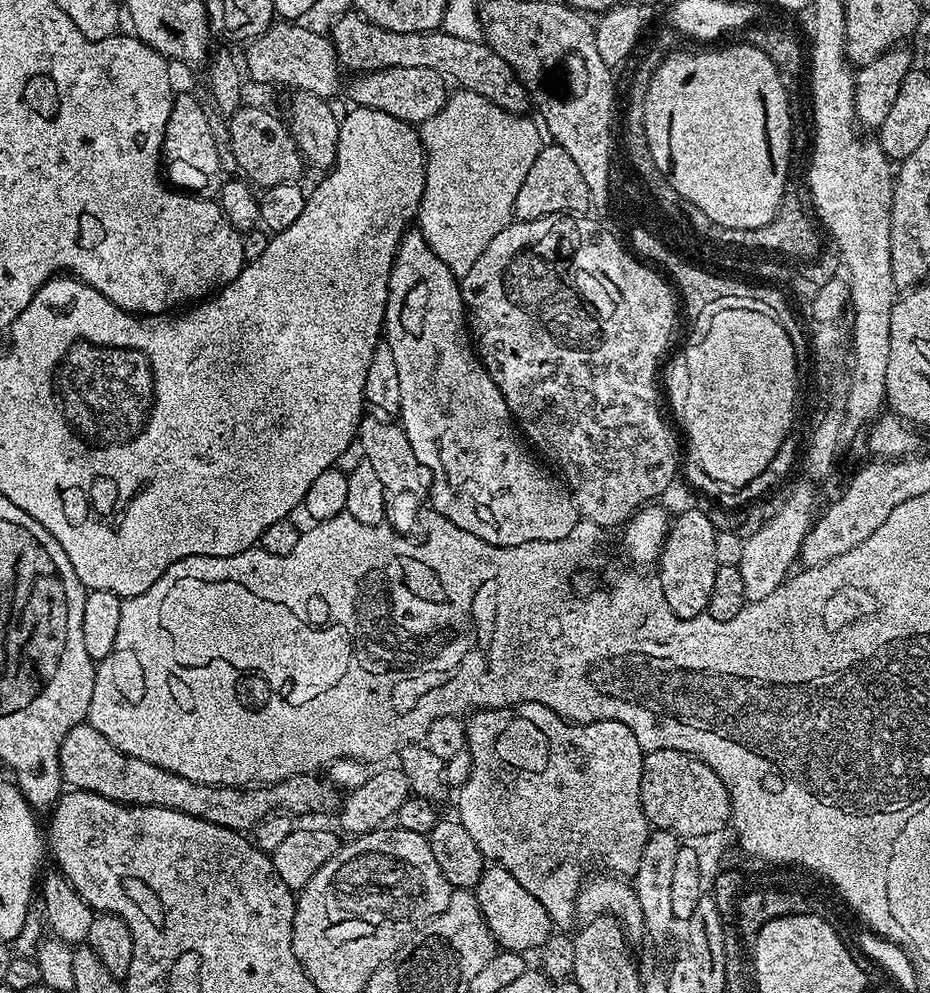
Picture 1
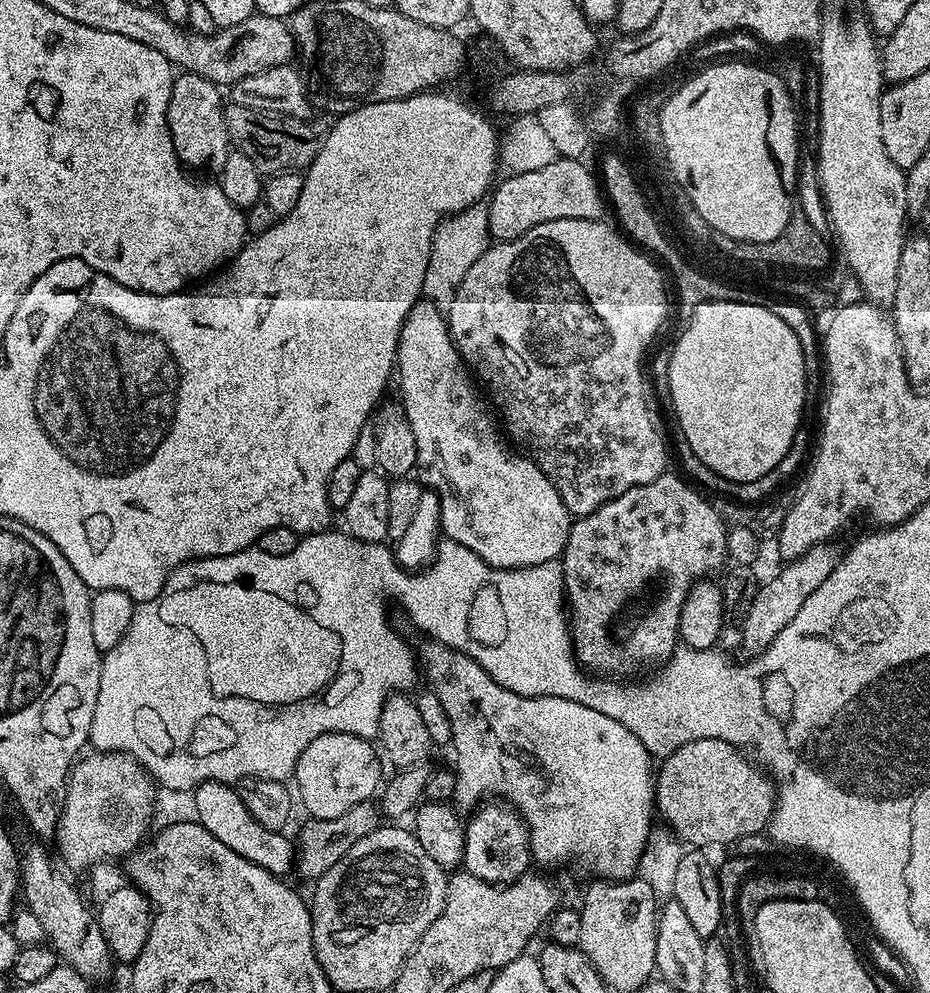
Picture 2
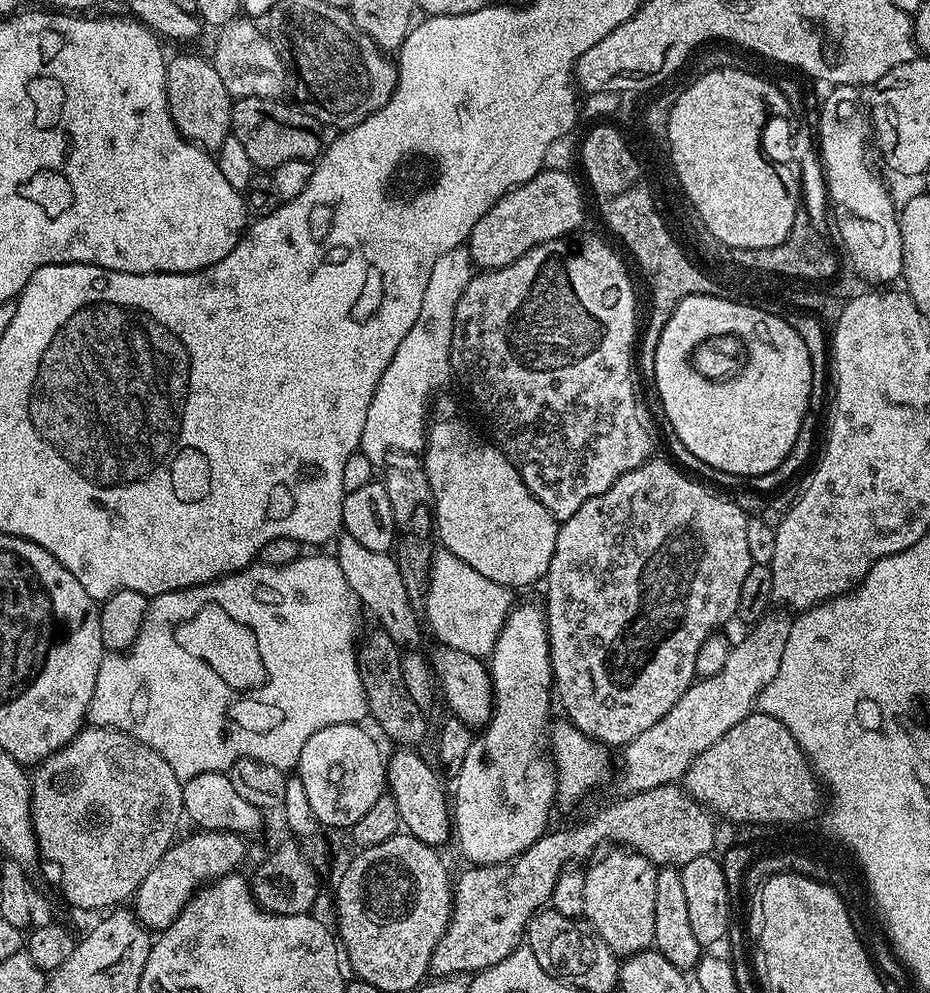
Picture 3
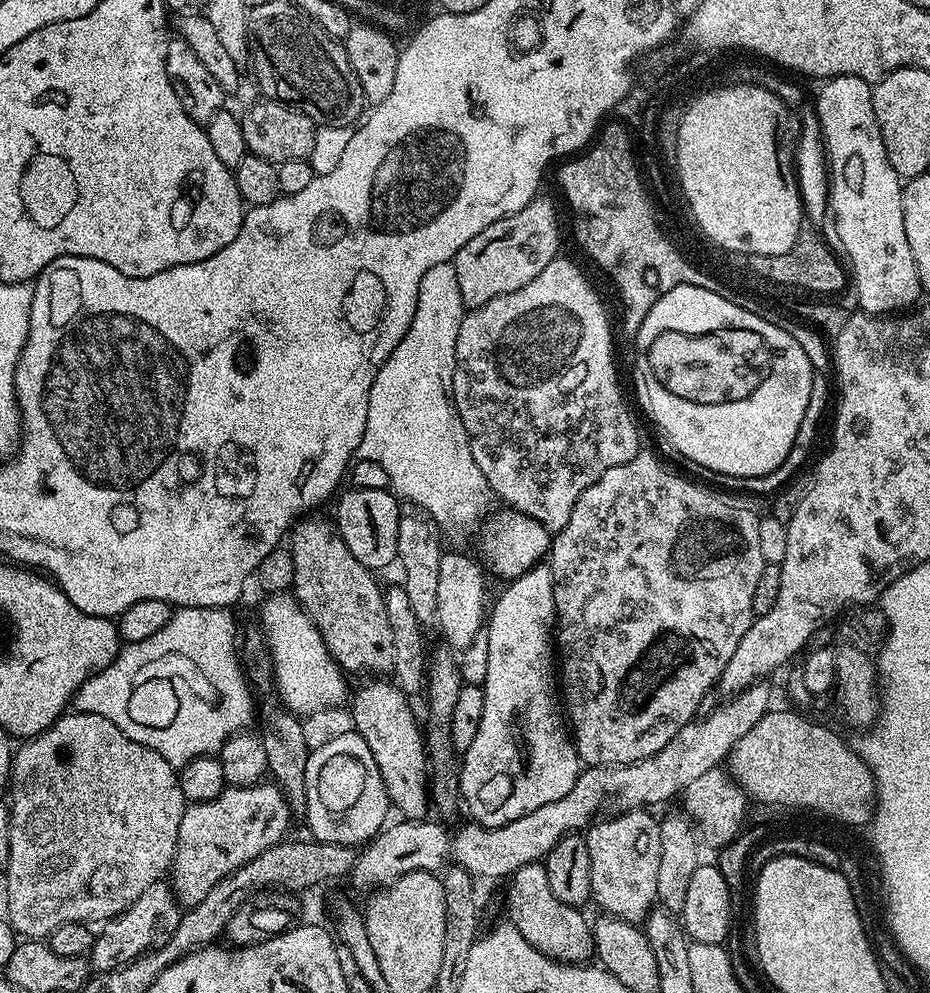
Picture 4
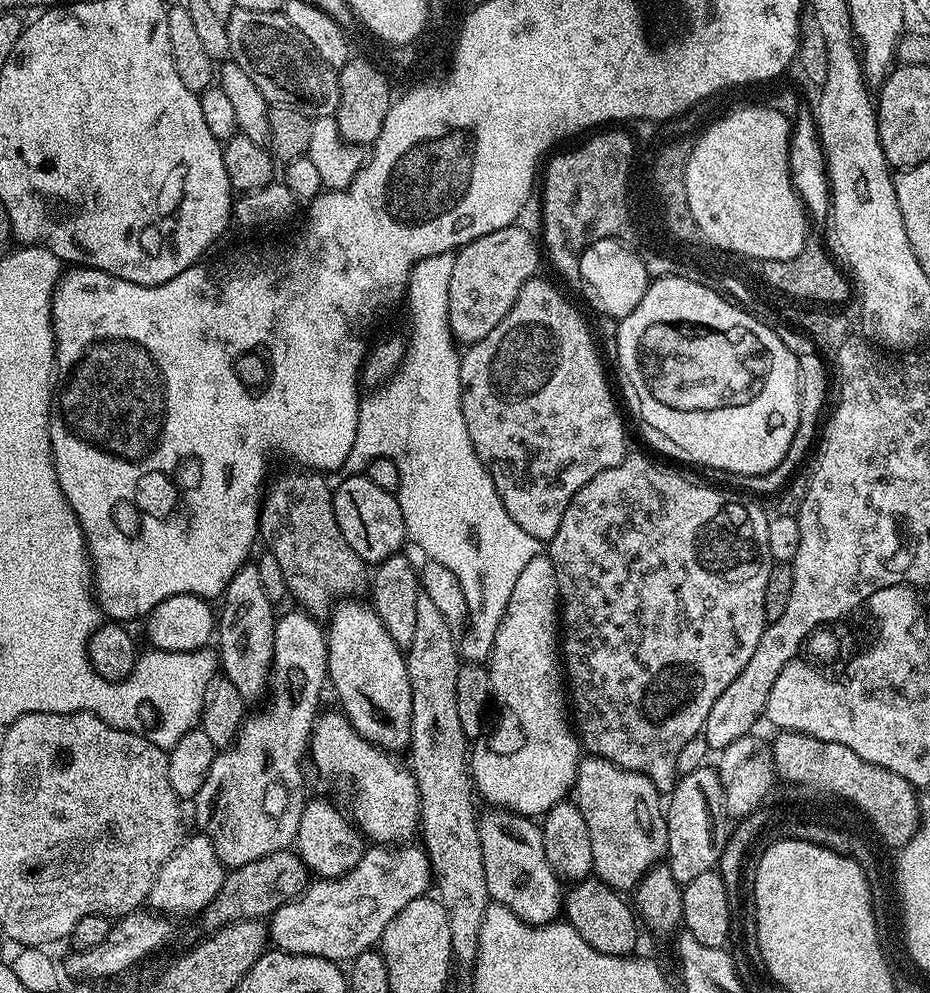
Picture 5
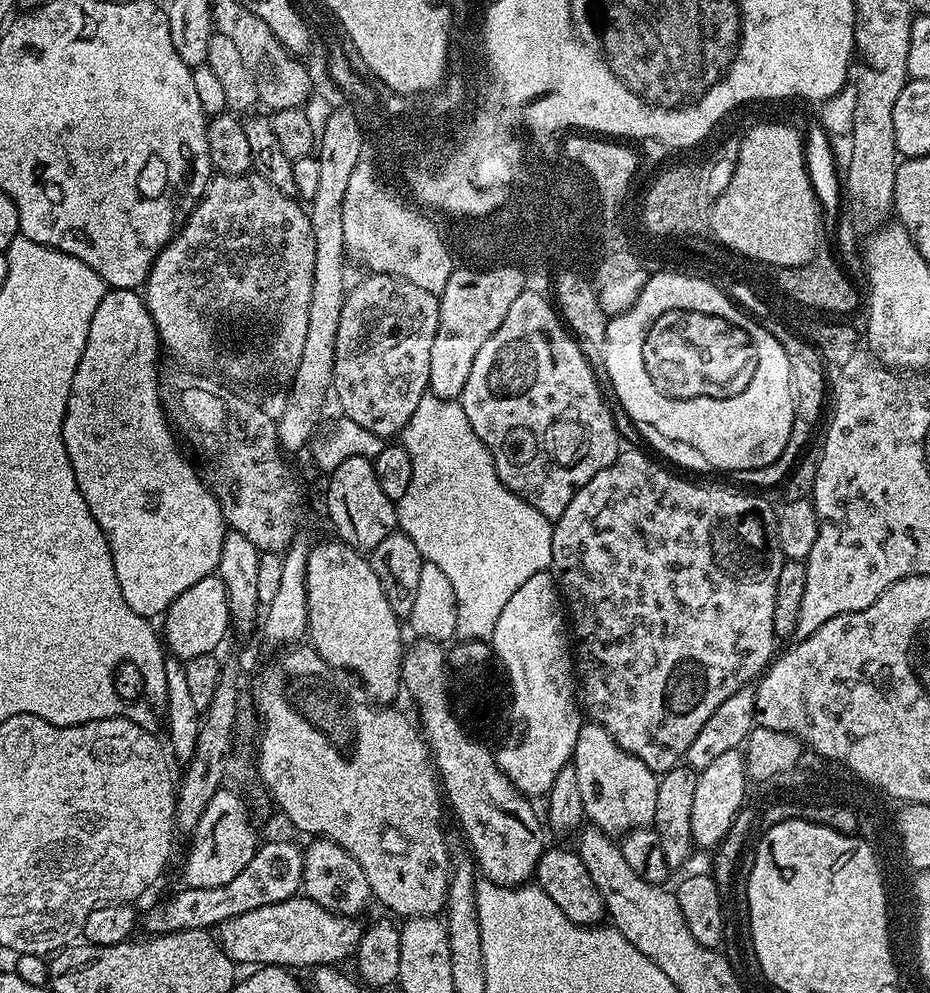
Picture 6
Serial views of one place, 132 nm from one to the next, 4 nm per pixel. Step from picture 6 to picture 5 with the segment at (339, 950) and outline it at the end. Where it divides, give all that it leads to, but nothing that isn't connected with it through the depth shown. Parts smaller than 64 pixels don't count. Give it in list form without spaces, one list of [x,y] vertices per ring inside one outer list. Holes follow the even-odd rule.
[[[408,842],[403,846],[372,846],[364,857],[344,876],[333,880],[316,878],[300,895],[282,905],[270,917],[270,940],[279,951],[291,952],[294,956],[318,956],[337,962],[350,962],[358,954],[379,945],[386,926],[410,902],[425,895],[433,887],[432,863],[423,847]]]

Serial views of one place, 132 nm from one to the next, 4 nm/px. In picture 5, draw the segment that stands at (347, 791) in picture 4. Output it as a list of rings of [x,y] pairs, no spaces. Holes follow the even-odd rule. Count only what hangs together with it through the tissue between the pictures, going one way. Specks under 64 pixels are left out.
[[[309,799],[305,803],[294,848],[313,877],[333,880],[336,876],[344,876],[364,857],[365,837],[345,813],[344,816],[328,800]]]

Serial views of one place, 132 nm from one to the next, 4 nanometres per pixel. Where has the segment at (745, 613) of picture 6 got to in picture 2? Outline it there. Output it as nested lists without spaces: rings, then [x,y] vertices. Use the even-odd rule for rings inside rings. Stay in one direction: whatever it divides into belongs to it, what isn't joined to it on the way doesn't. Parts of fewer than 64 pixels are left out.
[[[672,475],[659,476],[654,482],[646,482],[642,486],[634,486],[630,490],[626,490],[626,494],[618,494],[618,498],[598,506],[598,510],[579,517],[568,532],[562,563],[564,566],[564,599],[566,601],[566,611],[570,617],[572,646],[576,650],[576,659],[580,661],[581,668],[589,670],[591,673],[599,674],[601,677],[616,678],[621,675],[620,672],[623,668],[632,670],[642,667],[643,664],[652,664],[655,660],[660,660],[659,662],[667,661],[668,657],[678,647],[678,641],[680,640],[680,615],[682,614],[684,600],[688,597],[688,591],[692,589],[692,585],[697,580],[716,574],[712,572],[718,571],[717,573],[719,573],[728,560],[729,525],[727,523],[724,524],[723,518],[716,513],[715,506],[710,501],[703,500],[699,496],[701,493],[687,479],[684,479],[685,481],[679,480],[678,477]]]

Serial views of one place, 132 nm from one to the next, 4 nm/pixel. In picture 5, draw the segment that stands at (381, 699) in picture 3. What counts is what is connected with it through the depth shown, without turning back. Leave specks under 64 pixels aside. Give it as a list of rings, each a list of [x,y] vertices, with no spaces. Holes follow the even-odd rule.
[[[295,471],[278,477],[276,485],[267,489],[260,506],[258,536],[263,543],[264,540],[268,543],[265,544],[266,551],[278,558],[278,566],[282,566],[291,599],[296,599],[300,603],[297,605],[308,615],[324,618],[331,613],[337,602],[359,597],[359,592],[369,587],[370,568],[361,556],[350,550],[350,542],[346,542],[346,538],[342,538],[342,530],[338,530],[338,518],[334,518],[332,505],[333,489],[328,487],[327,479],[319,472]]]

